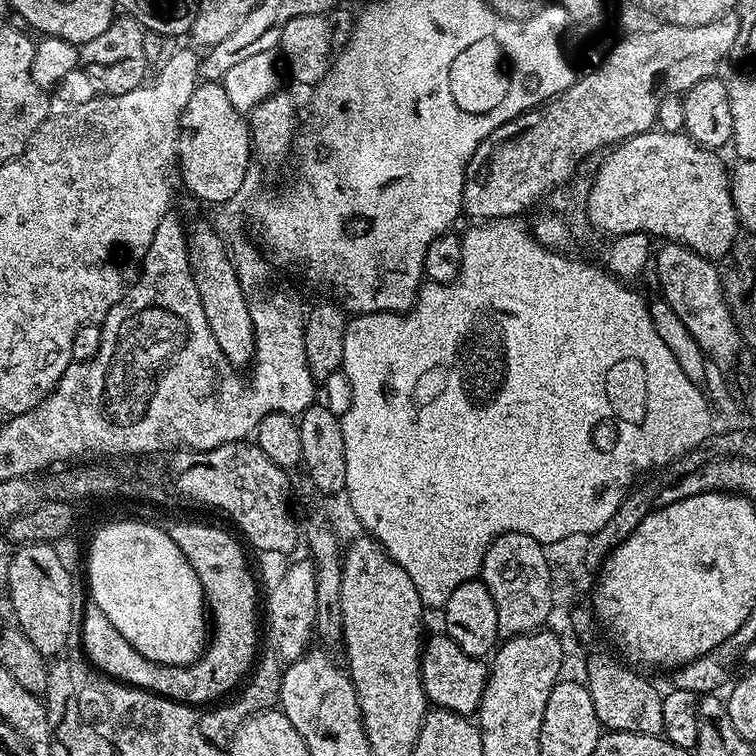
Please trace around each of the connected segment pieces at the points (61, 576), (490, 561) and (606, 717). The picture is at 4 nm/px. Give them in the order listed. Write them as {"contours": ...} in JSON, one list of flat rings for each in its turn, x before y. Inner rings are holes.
{"contours":[[[33,542,15,549,8,564,8,596,16,611,15,623,34,642,45,658,56,658,74,636,74,621,78,616,78,604,72,597,72,576,64,560,48,542]],[[507,532,498,537,486,550,482,579,490,590,490,598,494,598,494,606,498,610,498,630,500,636,511,638,525,636,528,632,543,629,548,622,552,606,552,568,546,562,545,545,530,538,530,534]],[[592,652,587,653,588,658,588,683,586,685,590,698,594,702,594,714,598,714,598,722,610,732,629,732,630,734,650,734,651,736,659,736,664,730,664,696,659,692,650,681,644,676,639,676,632,668,623,668,614,657,608,652]]]}

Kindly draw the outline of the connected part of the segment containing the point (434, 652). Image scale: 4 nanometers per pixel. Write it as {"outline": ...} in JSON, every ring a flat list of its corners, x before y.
{"outline":[[446,634,432,636,423,641,420,654,420,681,429,705,471,717,479,713,482,694,488,685,489,665,483,659,466,654]]}

